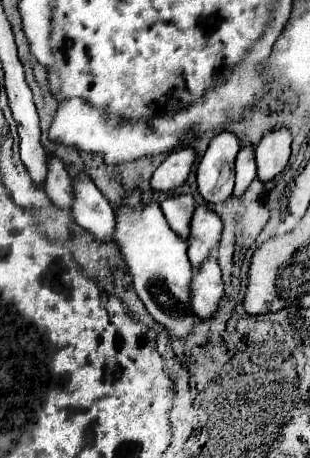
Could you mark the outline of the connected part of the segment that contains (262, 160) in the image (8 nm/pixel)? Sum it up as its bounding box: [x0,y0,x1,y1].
[256,127,292,181]

